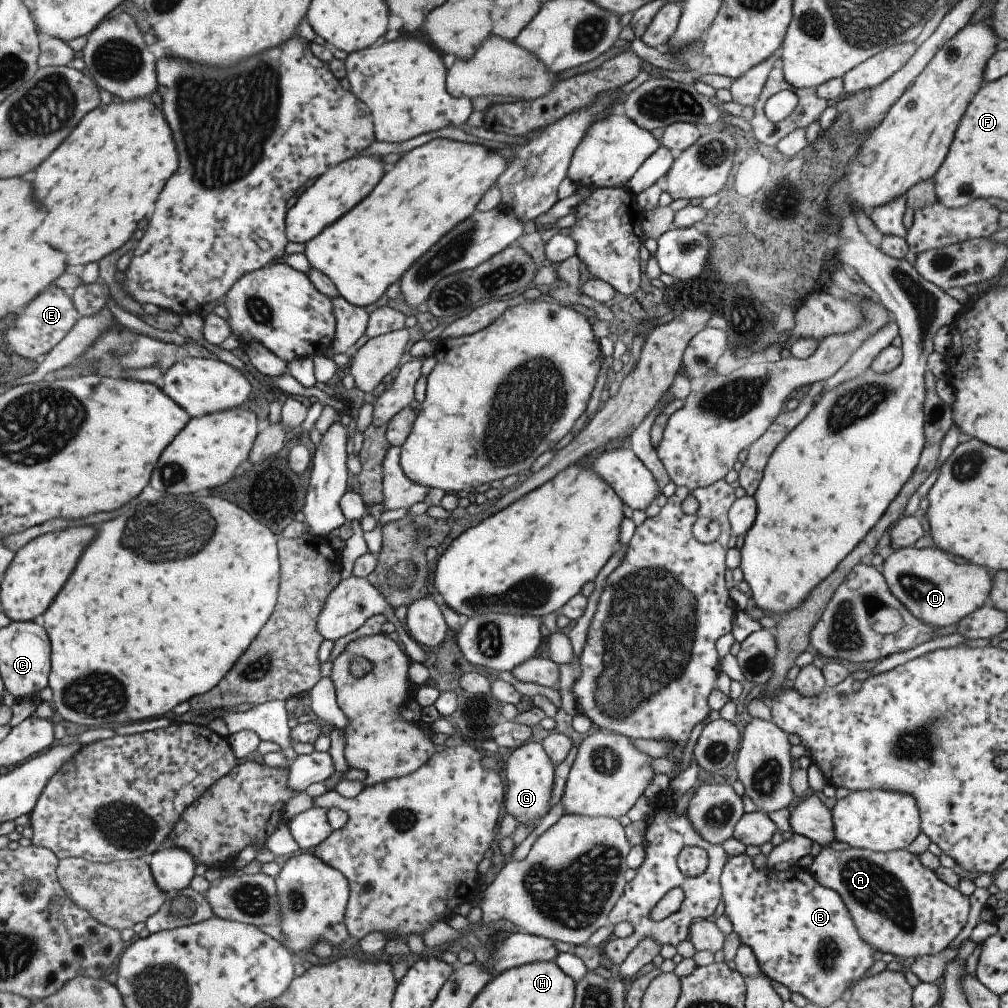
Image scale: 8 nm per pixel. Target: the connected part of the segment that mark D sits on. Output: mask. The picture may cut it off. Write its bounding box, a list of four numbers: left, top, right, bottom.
[879,547,991,626]

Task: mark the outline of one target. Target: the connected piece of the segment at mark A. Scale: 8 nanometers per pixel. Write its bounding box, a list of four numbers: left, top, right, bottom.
[807,847,969,958]

